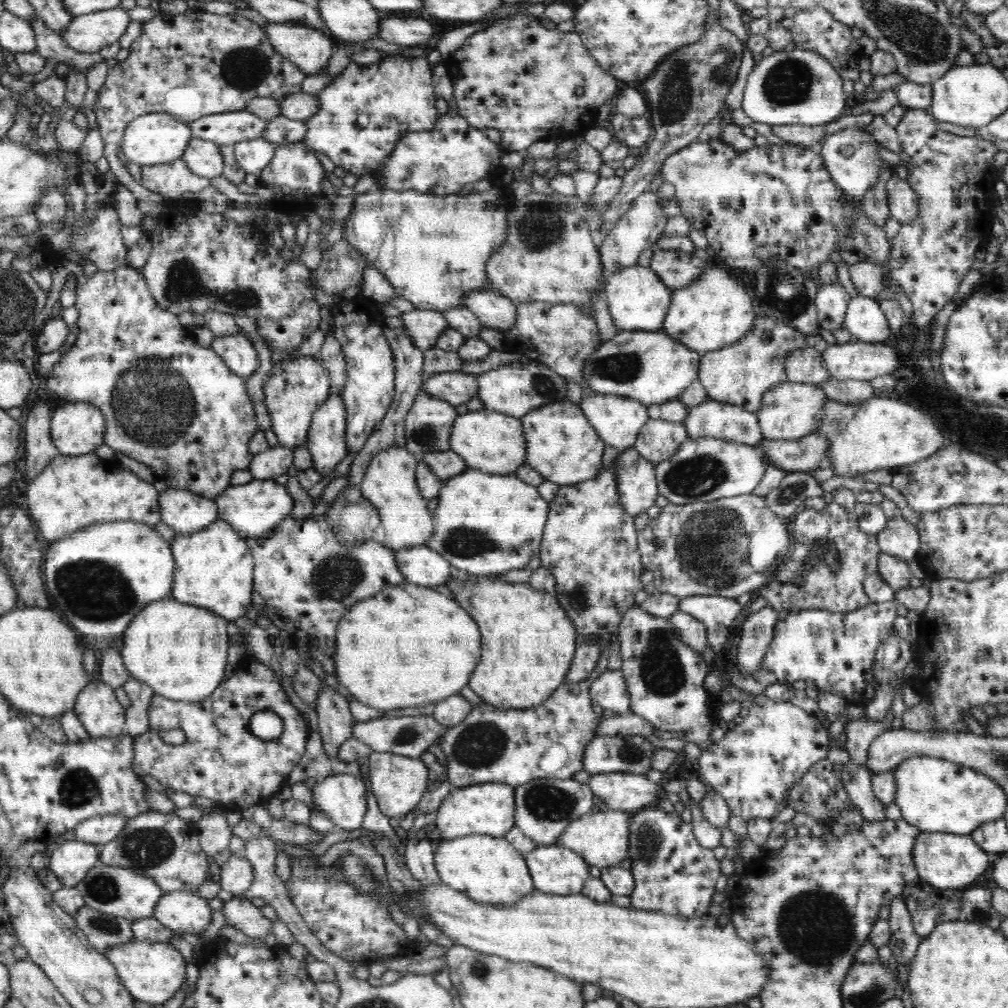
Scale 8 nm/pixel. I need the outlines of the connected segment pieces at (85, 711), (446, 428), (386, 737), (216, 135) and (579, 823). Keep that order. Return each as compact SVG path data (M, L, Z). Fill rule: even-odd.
M90 682L79 692L73 711L91 737L122 734L126 709L119 703L115 689L105 682Z
M419 395L406 415L405 447L418 459L432 452L448 452L452 424L458 415L452 404L429 395Z
M385 715L364 722L358 721L353 726L353 736L372 747L373 751L404 755L414 759L420 758L431 744L437 744L437 740L444 736L446 731L446 726L428 715L402 717Z
M246 109L226 111L187 123L192 138L215 142L218 145L260 138L268 120L262 119Z
M608 809L606 812L599 810L574 819L569 827L559 836L556 844L564 845L574 852L581 854L589 865L603 869L618 865L628 856L629 847L629 822L631 813Z

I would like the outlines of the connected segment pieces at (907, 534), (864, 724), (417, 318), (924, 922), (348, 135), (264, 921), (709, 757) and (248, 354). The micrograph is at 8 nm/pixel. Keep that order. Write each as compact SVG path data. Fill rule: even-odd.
M904 517L889 520L886 528L875 536L878 537L878 545L883 553L906 560L916 556L914 552L920 544L917 526L910 524Z
M866 716L850 721L843 729L841 744L849 752L854 763L864 765L867 768L868 749L871 742L882 732L888 731L890 719L873 721Z
M414 309L402 313L399 319L403 322L408 336L420 350L435 346L438 337L450 326L442 311Z
M918 878L904 888L901 896L910 912L916 935L924 939L938 924L956 921L960 916L960 890L932 888Z
M404 54L384 56L376 65L350 63L328 86L315 94L319 102L318 110L303 121L306 134L303 143L313 150L320 150L332 160L335 166L345 169L356 178L363 174L374 174L376 168L394 152L399 136L404 133L431 131L440 114L436 109L438 96L432 87L430 66L423 59L411 60ZM360 114L368 116L368 124L360 127L356 118Z
M233 897L224 902L220 910L226 922L252 939L266 938L272 934L272 922L248 899Z
M765 694L756 695L742 713L742 723L701 752L700 779L724 797L732 815L744 820L772 820L787 807L788 788L798 782L812 764L826 759L831 737L814 714L808 714L789 700L773 701Z
M236 332L234 335L215 336L211 347L237 375L246 378L256 372L258 353L248 336Z

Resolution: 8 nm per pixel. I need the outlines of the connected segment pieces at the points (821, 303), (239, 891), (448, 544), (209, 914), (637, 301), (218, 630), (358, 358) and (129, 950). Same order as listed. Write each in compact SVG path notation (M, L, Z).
M821 283L815 296L819 326L831 331L841 328L851 298L840 283Z
M234 853L221 866L220 887L221 892L234 896L242 895L254 882L254 870L251 862L242 855Z
M468 468L458 476L454 476L451 479L445 479L444 486L440 489L437 498L438 505L436 509L433 510L434 536L432 536L432 540L428 540L426 545L438 552L440 556L443 556L444 560L447 560L454 569L465 570L470 575L483 575L484 577L497 576L509 570L523 570L530 558L532 558L532 555L535 552L540 552L539 546L542 543L544 530L547 524L549 502L544 500L544 497L540 496L536 486L532 486L520 480L518 477L514 476L514 474L498 475Z
M175 891L162 895L153 918L174 933L196 936L213 922L213 911L208 900L197 893Z
M638 264L608 273L603 292L612 320L622 331L658 331L662 328L673 295L650 267Z
M172 596L153 600L136 614L122 634L123 646L119 651L126 671L133 679L145 682L156 693L166 698L189 703L201 701L210 696L225 678L226 658L231 640L226 631L228 623L226 619L204 607L178 602Z
M350 324L348 332L331 332L341 344L345 356L346 382L341 397L346 406L346 446L347 452L358 452L364 448L364 444L371 438L371 434L377 430L383 416L388 413L395 394L395 360L393 350L382 334L382 328L378 332L360 332L362 324Z
M134 939L128 944L108 948L104 956L114 965L120 982L135 1000L152 1005L163 1004L176 994L183 982L186 982L188 959L169 943L148 943Z

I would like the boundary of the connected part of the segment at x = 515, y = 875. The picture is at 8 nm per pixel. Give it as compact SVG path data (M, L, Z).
M477 834L442 839L435 847L434 864L443 884L479 904L514 906L535 890L524 854L504 837Z

